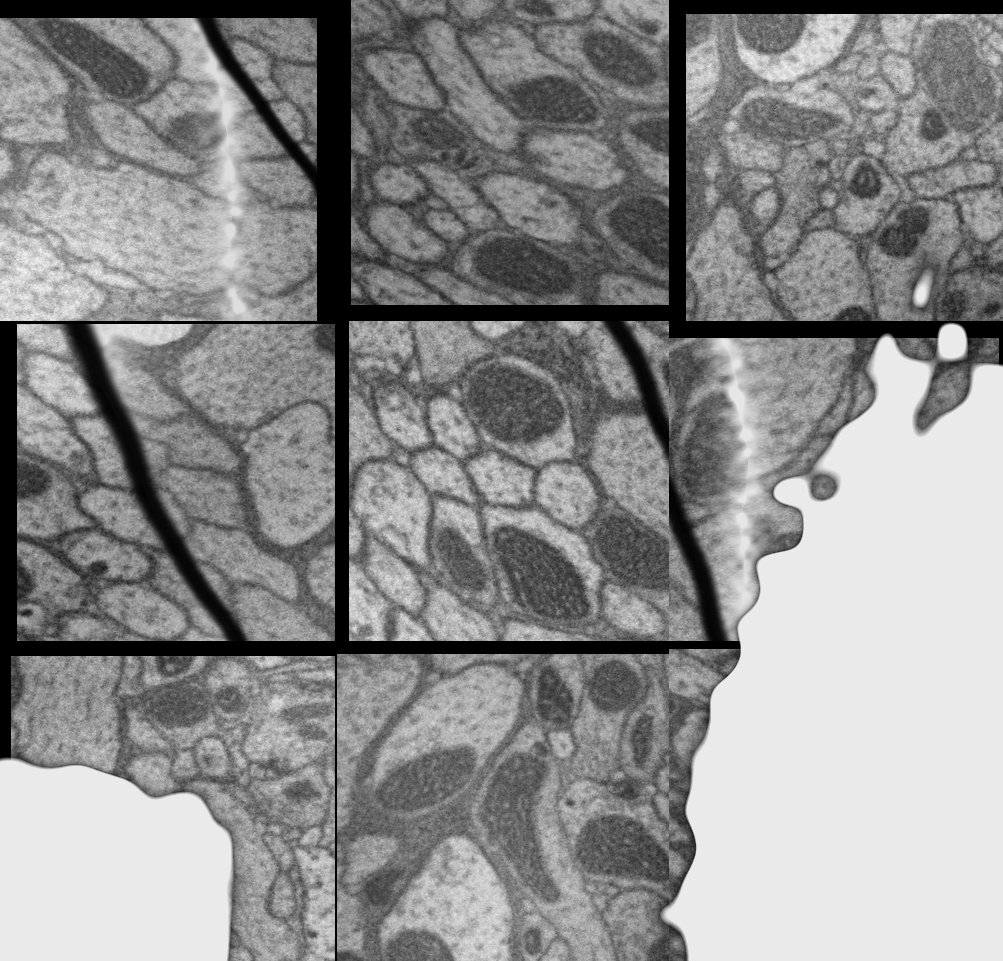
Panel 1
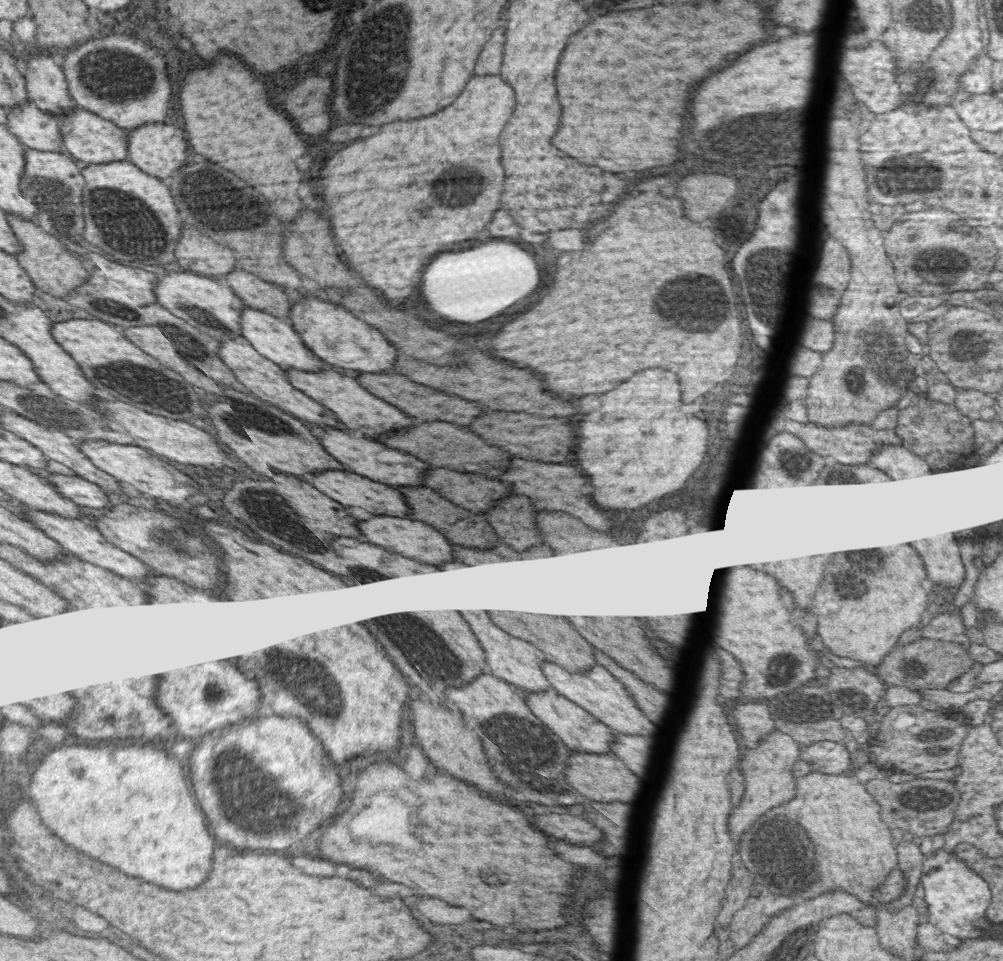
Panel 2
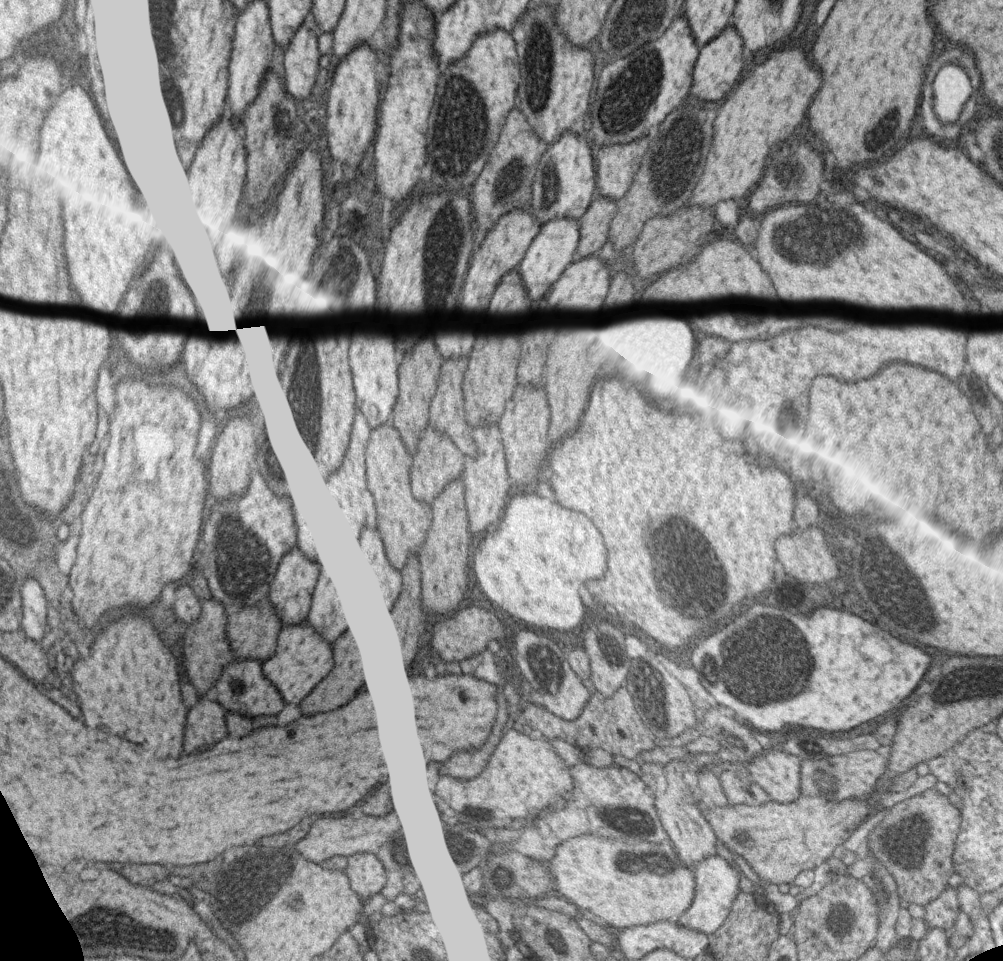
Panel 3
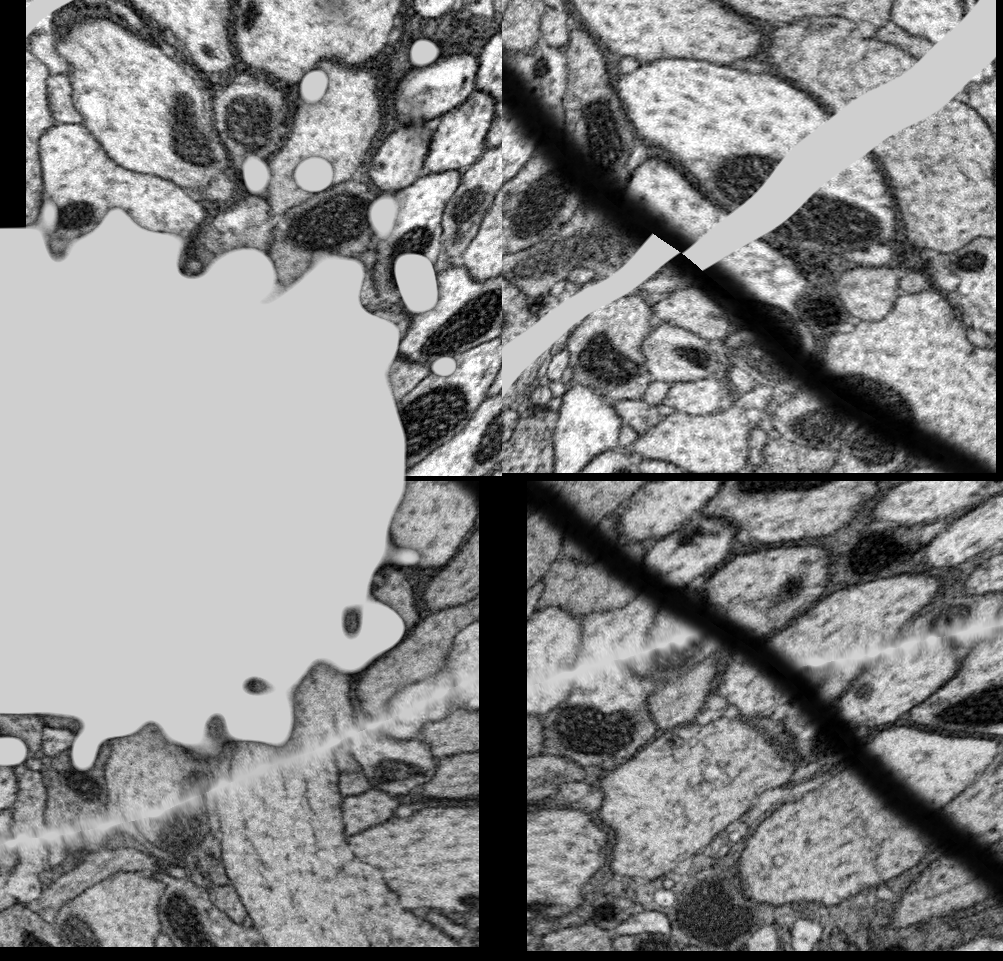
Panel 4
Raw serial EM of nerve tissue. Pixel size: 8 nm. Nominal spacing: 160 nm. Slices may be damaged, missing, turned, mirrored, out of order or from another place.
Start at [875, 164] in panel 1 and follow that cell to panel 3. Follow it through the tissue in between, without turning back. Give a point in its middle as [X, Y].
[615, 804]

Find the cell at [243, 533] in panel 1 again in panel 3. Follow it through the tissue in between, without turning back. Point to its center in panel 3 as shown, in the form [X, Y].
[487, 479]

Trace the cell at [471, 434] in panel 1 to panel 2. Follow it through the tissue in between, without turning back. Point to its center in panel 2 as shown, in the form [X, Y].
[47, 86]

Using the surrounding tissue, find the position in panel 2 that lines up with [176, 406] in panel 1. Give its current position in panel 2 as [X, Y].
[521, 366]

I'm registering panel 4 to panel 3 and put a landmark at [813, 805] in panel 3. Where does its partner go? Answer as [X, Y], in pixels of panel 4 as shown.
[628, 302]

